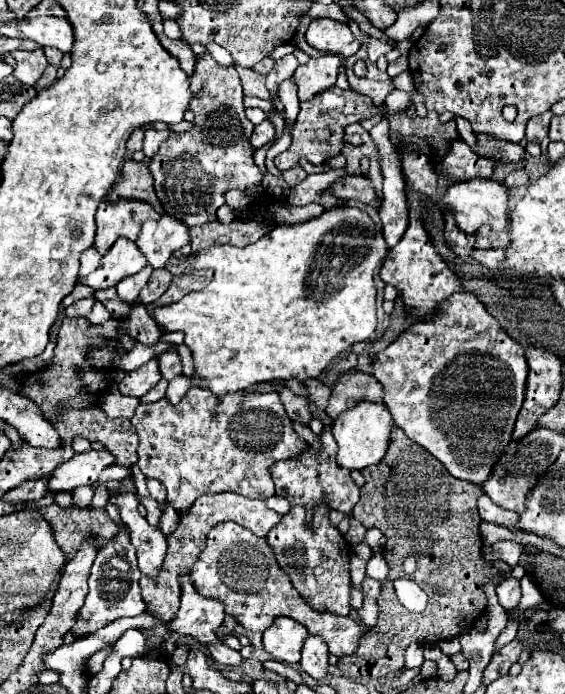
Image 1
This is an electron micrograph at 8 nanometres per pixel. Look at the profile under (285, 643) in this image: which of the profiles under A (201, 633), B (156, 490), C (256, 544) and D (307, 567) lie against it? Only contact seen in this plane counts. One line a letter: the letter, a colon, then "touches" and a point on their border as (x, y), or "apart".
A: apart
B: apart
C: touches (289, 617)
D: apart

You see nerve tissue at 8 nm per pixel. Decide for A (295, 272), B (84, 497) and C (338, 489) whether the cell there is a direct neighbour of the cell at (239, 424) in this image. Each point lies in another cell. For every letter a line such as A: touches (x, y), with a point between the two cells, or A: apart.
A: touches (223, 394)
B: apart
C: touches (282, 460)

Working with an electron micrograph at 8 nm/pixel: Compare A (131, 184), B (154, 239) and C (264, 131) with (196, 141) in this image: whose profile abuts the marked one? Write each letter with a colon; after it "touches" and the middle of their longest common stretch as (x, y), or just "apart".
A: touches (155, 190)
B: touches (177, 220)
C: touches (250, 138)

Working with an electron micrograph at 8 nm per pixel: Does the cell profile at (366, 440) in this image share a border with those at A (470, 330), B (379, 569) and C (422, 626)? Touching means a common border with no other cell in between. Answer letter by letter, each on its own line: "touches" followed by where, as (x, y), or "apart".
A: touches (390, 414)
B: apart
C: touches (385, 452)

